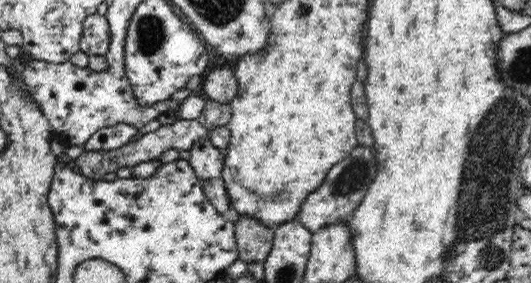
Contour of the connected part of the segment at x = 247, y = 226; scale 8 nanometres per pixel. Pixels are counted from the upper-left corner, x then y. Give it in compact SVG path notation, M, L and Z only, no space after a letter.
M243 214L232 215L233 233L238 246L239 259L264 263L269 256L274 239L273 225L263 225L259 220Z

